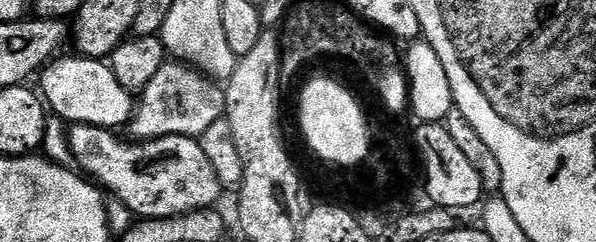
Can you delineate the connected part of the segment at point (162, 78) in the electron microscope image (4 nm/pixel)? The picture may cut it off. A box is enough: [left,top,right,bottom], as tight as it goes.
[127,60,225,140]

